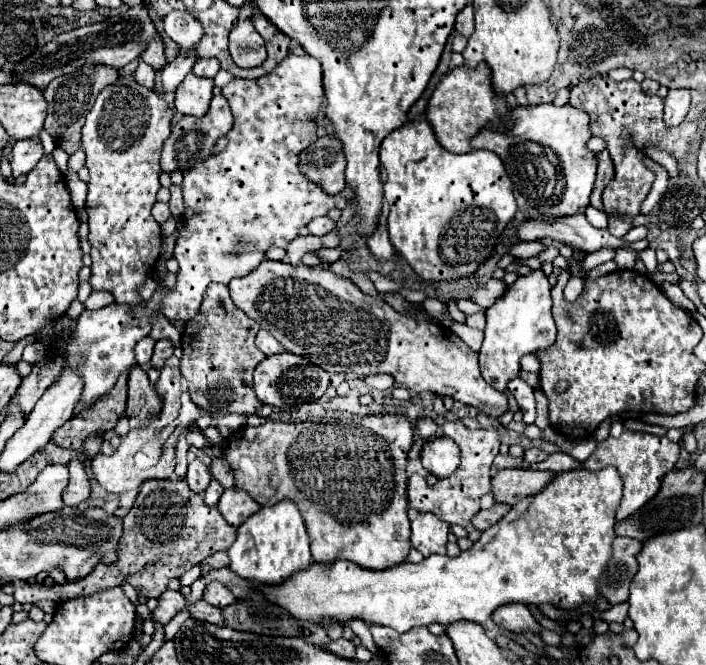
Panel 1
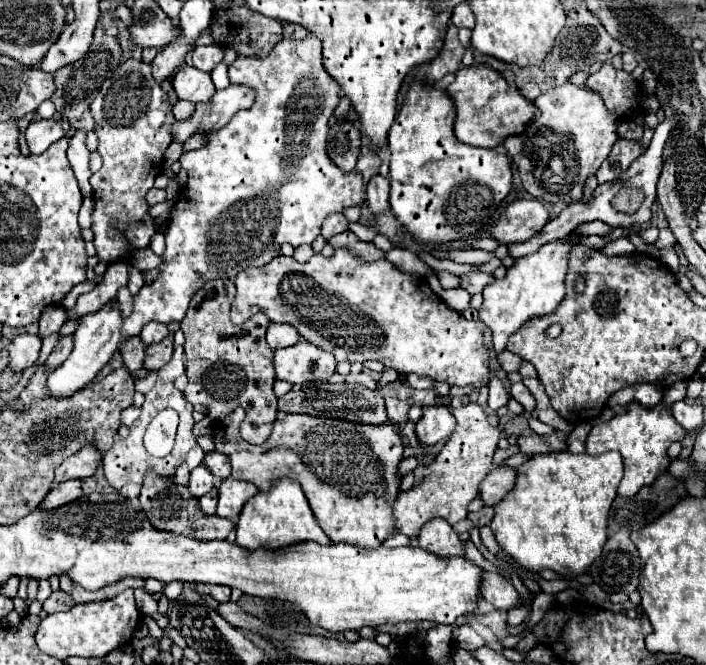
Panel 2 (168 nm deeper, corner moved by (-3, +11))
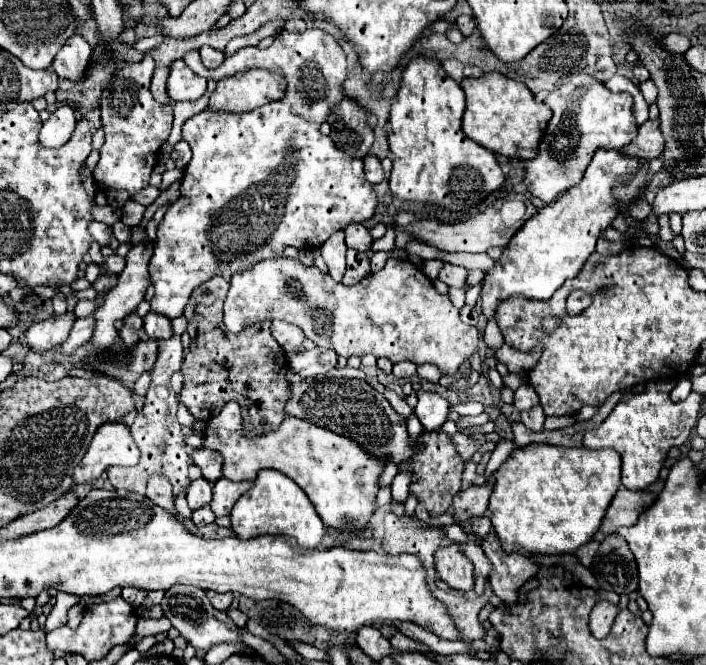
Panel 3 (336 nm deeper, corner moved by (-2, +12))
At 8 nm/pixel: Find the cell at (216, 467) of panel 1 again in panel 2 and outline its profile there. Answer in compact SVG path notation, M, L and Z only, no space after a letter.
M211 451L205 455L203 459L203 465L215 475L217 481L223 481L231 475L231 465L227 461L227 455L221 455L219 451Z

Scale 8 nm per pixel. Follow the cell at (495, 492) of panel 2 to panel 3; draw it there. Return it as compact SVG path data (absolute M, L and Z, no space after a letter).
M470 486L454 496L454 516L456 520L466 520L472 516L482 516L488 510L488 498L492 494L492 486Z

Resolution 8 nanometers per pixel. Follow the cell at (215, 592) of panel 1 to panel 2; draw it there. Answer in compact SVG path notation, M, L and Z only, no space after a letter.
M197 585L197 589L201 593L205 593L205 595L211 595L219 603L229 601L229 597L231 597L231 589L229 587L221 587L221 585Z

